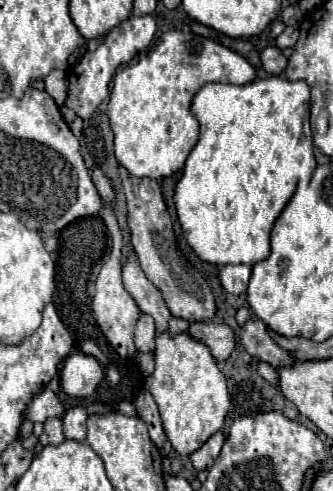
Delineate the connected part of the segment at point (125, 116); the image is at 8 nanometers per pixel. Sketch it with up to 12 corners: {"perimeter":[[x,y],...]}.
{"perimeter":[[167,31],[117,69],[107,117],[133,177],[183,169],[193,97],[247,85],[239,53]]}

